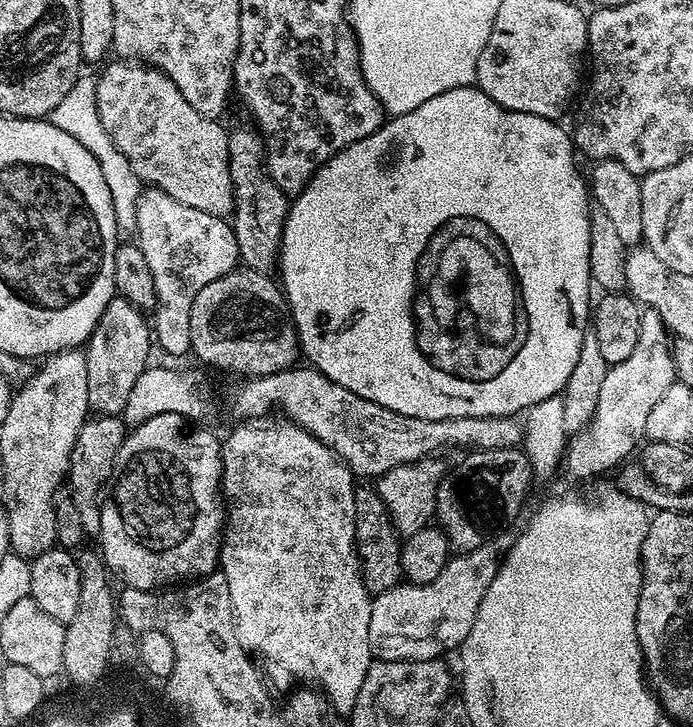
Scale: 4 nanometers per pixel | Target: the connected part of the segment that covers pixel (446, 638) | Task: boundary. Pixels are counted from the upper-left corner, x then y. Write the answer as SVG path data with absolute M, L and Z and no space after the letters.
M496 542L478 546L478 550L470 550L453 555L447 566L429 584L410 584L401 582L390 590L378 592L372 596L370 610L370 646L376 660L434 660L443 657L443 652L459 649L464 639L474 626L474 618L478 614L478 606L482 606L482 598L494 582L494 574L500 568L502 548Z

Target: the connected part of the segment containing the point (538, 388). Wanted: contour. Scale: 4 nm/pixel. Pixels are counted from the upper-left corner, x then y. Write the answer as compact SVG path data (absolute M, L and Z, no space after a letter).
M469 86L446 90L446 94L422 102L410 114L391 117L374 134L329 158L308 185L295 193L280 243L278 283L292 314L303 359L326 378L338 382L338 386L354 390L358 398L378 402L378 406L410 418L515 416L546 398L561 395L574 362L578 362L584 334L590 328L590 301L594 293L590 274L590 192L585 177L583 180L576 169L577 157L569 129L562 125L538 114L503 108L479 86Z

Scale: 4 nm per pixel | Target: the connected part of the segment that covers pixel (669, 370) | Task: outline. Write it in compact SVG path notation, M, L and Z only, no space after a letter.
M644 308L638 322L638 342L630 358L609 367L602 390L598 390L598 406L592 421L583 432L573 435L569 444L567 441L562 465L569 478L586 480L590 476L600 476L627 461L631 457L628 455L632 451L633 455L645 439L646 418L650 418L650 410L654 410L658 398L662 398L674 383L677 383L677 378L670 331L656 311Z

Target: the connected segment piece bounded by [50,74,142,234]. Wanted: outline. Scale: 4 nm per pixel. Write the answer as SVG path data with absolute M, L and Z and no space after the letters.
M88 74L81 75L80 79L72 85L71 90L64 95L62 102L58 102L50 119L54 126L58 126L58 130L66 130L66 134L70 134L70 138L78 138L78 142L82 142L82 146L86 146L86 150L94 156L106 178L106 186L110 186L110 198L114 202L117 229L121 233L135 233L136 207L138 198L142 195L142 181L134 174L134 170L130 170L130 164L114 146L110 134L106 134L106 130L102 126L102 120L98 118L95 79L91 75L88 77Z

